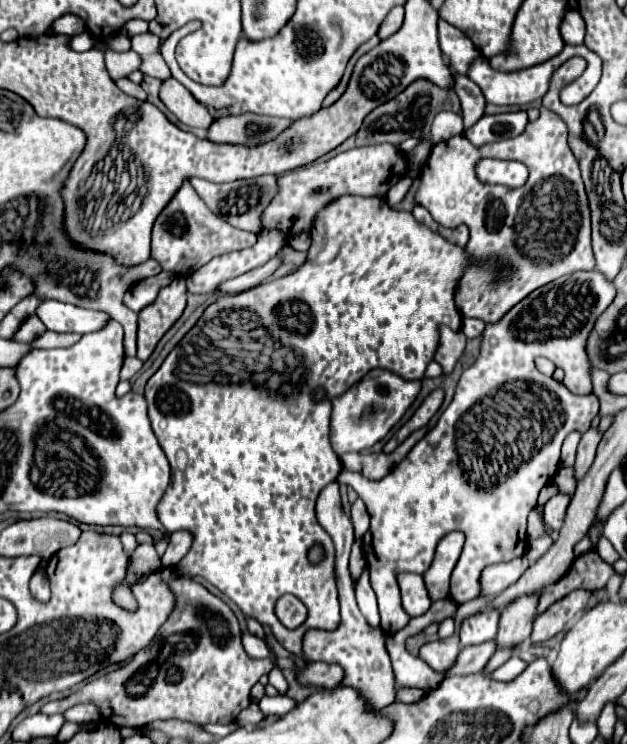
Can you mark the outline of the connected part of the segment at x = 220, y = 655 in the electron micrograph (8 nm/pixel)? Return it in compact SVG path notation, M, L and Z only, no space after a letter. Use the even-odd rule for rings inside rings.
M178 582L172 584L172 594L176 600L176 606L168 618L168 622L162 624L162 630L154 636L148 648L140 650L132 656L132 660L114 672L96 678L82 686L78 692L44 704L42 712L64 712L74 704L82 702L94 702L102 710L104 722L114 722L114 726L132 726L142 728L150 722L164 720L164 718L178 718L188 720L194 724L230 724L236 720L238 712L244 710L250 704L250 688L260 680L260 676L270 674L272 668L284 668L280 660L264 658L254 660L248 654L242 652L240 644L240 626L234 616L234 612L224 604L220 598L210 594L202 584L198 582Z

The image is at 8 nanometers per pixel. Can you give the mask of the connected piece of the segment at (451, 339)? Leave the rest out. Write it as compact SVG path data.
M440 326L440 340L434 354L434 360L442 366L444 374L450 374L458 362L458 358L464 352L466 336L464 332L452 332L448 326Z

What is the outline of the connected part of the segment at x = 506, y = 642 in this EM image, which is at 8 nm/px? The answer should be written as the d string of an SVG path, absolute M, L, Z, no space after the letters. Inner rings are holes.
M534 592L528 596L520 596L502 608L498 636L496 636L498 646L518 646L530 638L532 622L538 616L536 612L538 600L540 592Z

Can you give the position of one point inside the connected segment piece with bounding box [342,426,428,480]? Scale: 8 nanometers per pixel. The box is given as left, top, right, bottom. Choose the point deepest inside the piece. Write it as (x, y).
(374, 466)

